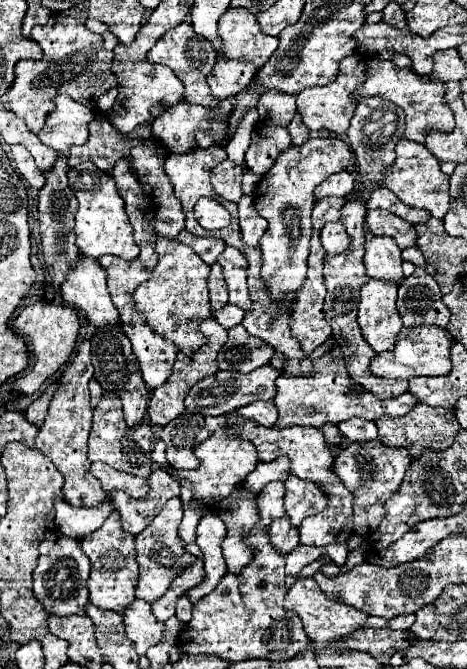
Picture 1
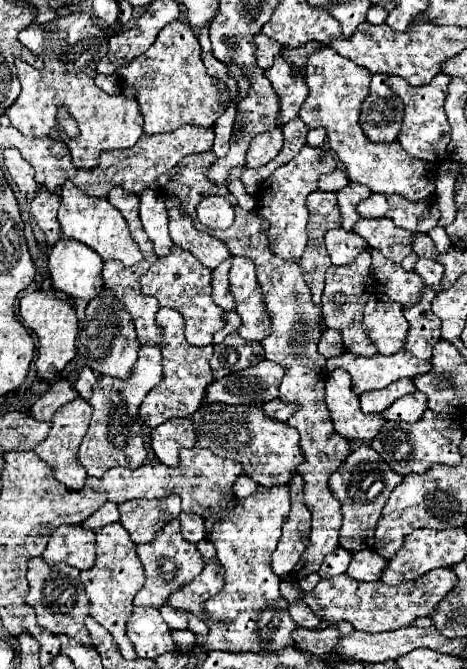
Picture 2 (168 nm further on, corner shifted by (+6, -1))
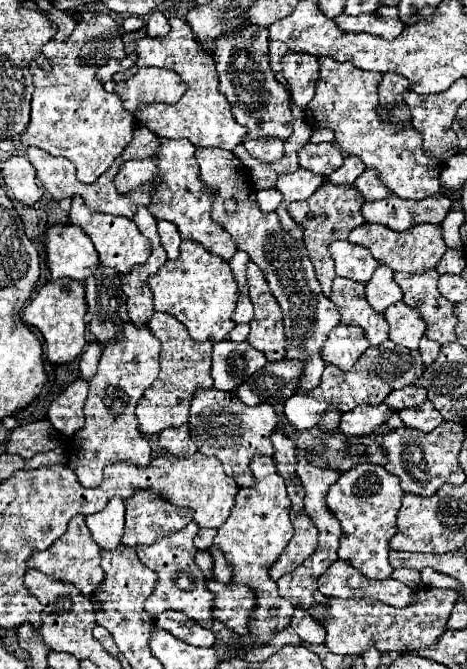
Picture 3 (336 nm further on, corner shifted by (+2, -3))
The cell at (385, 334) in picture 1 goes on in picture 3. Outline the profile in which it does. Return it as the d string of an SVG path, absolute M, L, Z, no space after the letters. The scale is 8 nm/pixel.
M397 302L387 308L385 320L389 322L389 338L395 344L401 344L409 350L419 348L419 340L425 334L425 322L415 308L407 306L405 302Z

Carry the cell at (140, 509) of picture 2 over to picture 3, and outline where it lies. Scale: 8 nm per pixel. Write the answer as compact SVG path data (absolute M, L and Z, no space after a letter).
M135 490L133 496L125 500L125 508L127 508L125 510L125 532L121 536L121 544L125 544L125 546L151 544L159 538L165 538L173 532L179 532L193 518L193 510L173 506L171 502L167 502L165 498L161 498L149 490Z

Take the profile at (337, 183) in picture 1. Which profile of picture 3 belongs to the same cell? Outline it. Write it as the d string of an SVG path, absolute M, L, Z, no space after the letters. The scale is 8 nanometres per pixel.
M347 156L347 158L345 158L345 164L329 176L329 182L333 182L333 184L353 184L355 178L357 178L365 168L367 168L367 166L361 162L361 158L357 158L357 156Z

